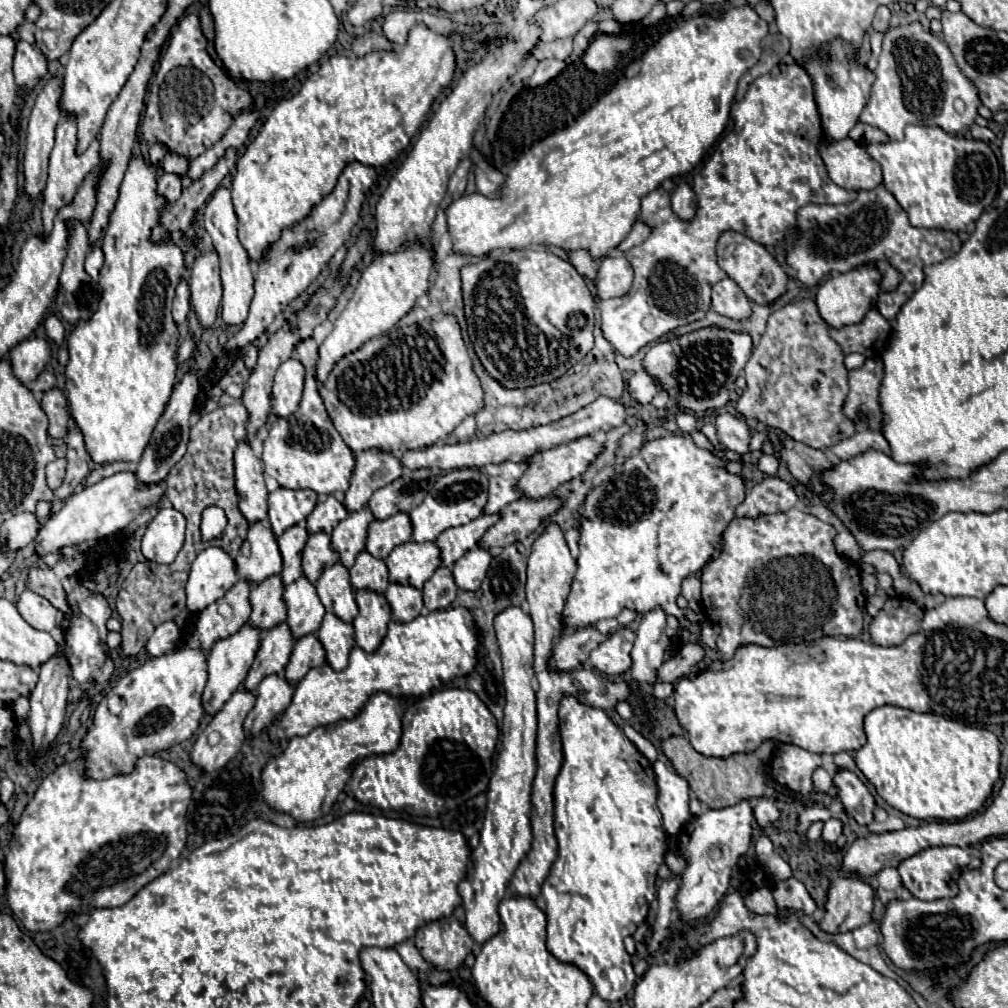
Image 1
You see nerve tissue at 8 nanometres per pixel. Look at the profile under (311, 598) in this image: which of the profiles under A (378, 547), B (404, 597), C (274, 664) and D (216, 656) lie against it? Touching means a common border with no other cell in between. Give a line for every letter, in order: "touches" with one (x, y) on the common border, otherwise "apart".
A: apart
B: apart
C: touches (290, 630)
D: apart

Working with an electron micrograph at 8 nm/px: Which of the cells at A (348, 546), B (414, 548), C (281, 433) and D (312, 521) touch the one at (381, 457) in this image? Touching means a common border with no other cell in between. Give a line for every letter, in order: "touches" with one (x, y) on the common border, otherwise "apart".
A: touches (358, 510)
B: apart
C: touches (351, 474)
D: touches (344, 505)

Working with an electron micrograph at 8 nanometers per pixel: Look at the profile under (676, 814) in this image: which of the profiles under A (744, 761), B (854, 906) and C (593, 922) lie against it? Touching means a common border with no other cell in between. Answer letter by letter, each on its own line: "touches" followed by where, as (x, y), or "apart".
A: touches (683, 777)
B: apart
C: touches (656, 801)

